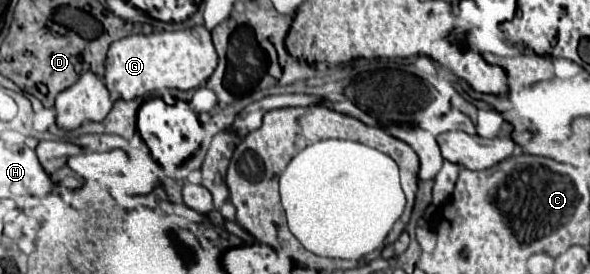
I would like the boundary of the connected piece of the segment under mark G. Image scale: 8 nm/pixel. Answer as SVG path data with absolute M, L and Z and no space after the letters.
M193 26L185 30L155 32L155 34L131 34L109 46L105 80L111 92L119 92L125 100L143 96L157 88L193 90L209 80L217 68L217 52L211 42L211 34L205 26Z

